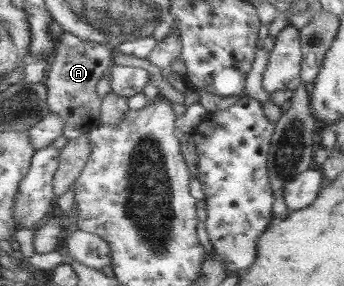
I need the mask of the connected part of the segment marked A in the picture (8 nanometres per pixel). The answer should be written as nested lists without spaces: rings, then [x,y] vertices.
[[[64,32],[59,38],[57,53],[44,83],[49,88],[49,104],[52,112],[65,122],[64,135],[69,142],[90,133],[103,124],[101,120],[104,99],[97,94],[97,86],[113,62],[112,48],[99,42],[91,42],[73,33]]]

